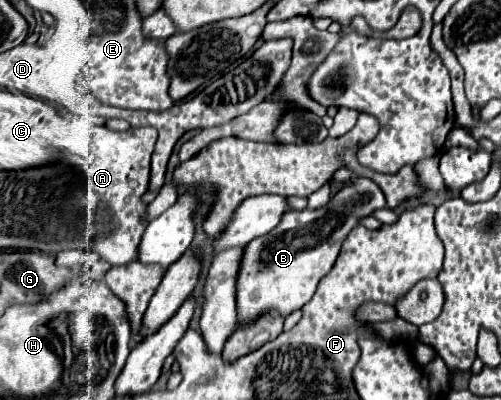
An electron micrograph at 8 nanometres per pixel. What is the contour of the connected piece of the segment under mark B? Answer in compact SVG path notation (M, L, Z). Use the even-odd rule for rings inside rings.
M356 178L322 210L290 210L282 216L280 224L270 230L270 234L248 242L240 260L240 274L236 276L238 324L250 324L272 310L280 316L300 310L314 296L320 278L334 266L346 234L362 216L368 216L376 208L384 206L386 198L380 186L368 178Z

